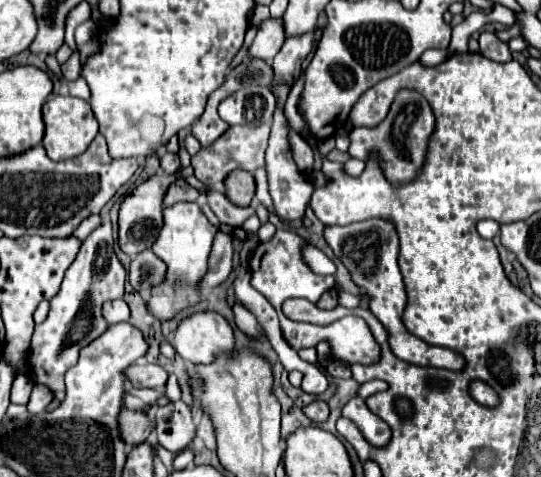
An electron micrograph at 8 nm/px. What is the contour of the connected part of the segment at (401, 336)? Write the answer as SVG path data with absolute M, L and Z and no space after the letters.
M370 218L364 222L350 224L350 226L326 226L324 236L326 236L326 242L332 246L334 254L350 270L352 280L360 288L364 288L366 294L370 296L370 310L386 328L388 338L390 338L390 350L394 356L406 362L412 362L416 366L436 366L436 368L454 368L454 370L460 370L464 366L464 358L460 354L430 346L406 330L402 322L402 312L406 306L406 292L402 284L402 274L396 262L400 246L398 246L396 228L390 220Z

